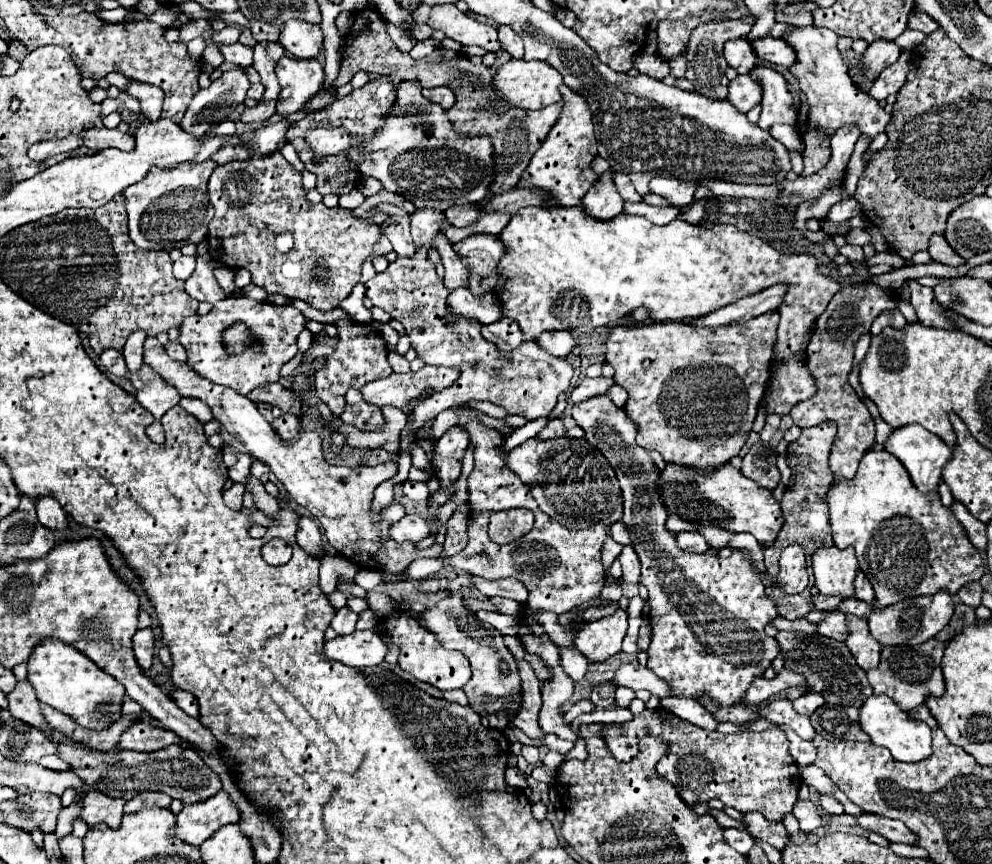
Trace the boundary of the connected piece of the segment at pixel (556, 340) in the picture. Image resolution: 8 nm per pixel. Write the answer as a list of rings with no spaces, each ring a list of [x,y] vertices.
[[[545,332],[545,334],[541,334],[537,344],[557,358],[567,358],[571,354],[571,350],[577,346],[571,332]]]

